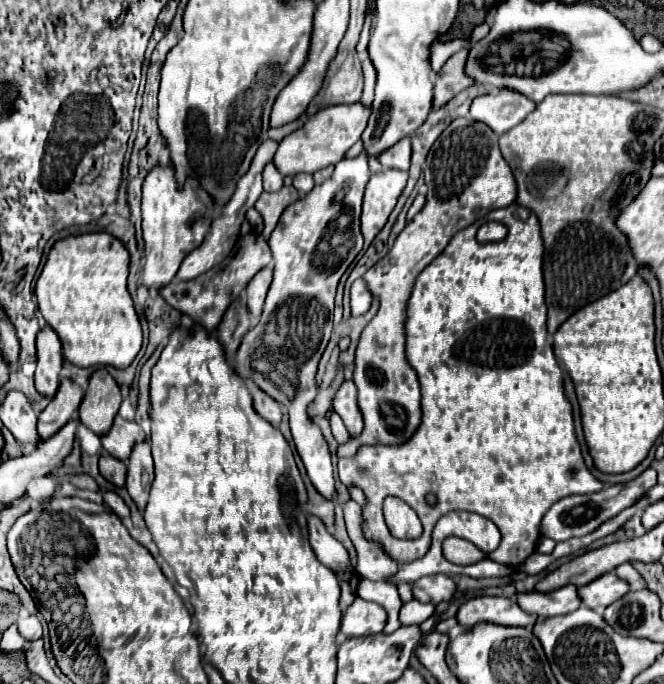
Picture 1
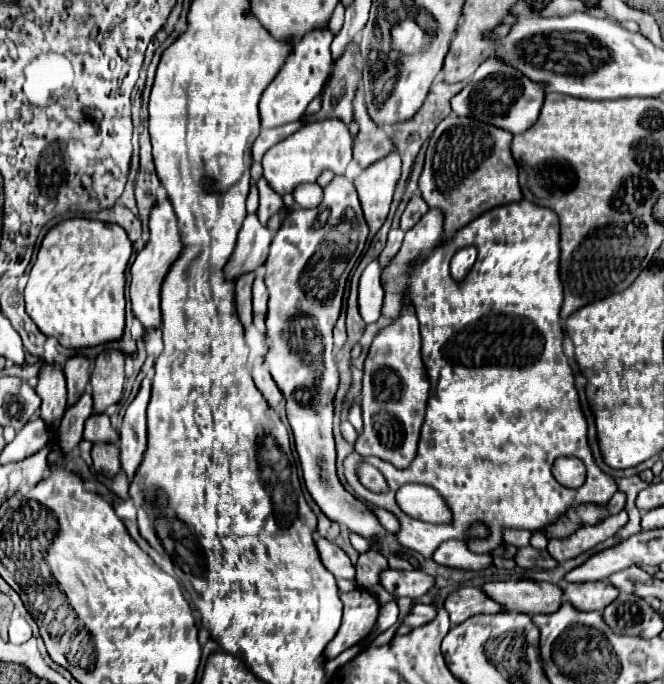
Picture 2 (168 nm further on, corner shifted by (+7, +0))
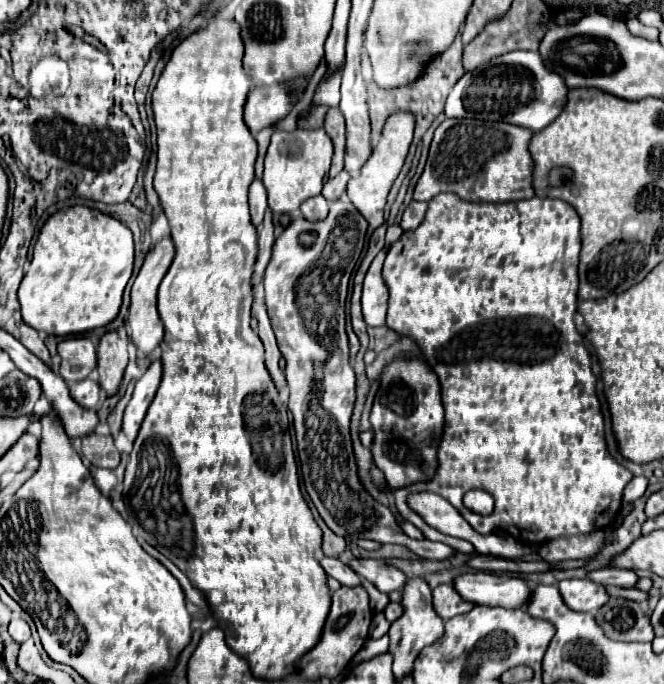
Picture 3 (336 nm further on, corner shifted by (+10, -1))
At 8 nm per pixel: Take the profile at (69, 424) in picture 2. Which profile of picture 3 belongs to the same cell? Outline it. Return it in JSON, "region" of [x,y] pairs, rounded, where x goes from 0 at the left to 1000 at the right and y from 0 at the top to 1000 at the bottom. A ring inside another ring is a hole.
{"region":[[[127,554],[127,557],[120,557],[120,560],[108,560],[108,563],[105,563],[105,577],[111,580],[111,586],[114,586],[120,595],[139,598],[139,595],[148,589],[151,566],[148,566],[148,560],[139,557],[139,554]]]}

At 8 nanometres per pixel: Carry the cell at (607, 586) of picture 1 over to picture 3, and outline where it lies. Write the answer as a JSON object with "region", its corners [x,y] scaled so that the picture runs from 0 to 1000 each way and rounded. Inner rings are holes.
{"region":[[[849,846],[840,861],[861,893],[898,896],[919,876],[916,864],[889,846]]]}

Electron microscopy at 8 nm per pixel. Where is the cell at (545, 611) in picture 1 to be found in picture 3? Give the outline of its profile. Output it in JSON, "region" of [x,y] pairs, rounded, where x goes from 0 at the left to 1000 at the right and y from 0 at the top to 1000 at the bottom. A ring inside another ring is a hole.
{"region":[[[696,838],[684,846],[687,864],[696,876],[735,885],[735,887],[759,887],[759,890],[792,890],[798,882],[798,864],[792,846],[768,844],[768,841],[741,841],[741,838]]]}

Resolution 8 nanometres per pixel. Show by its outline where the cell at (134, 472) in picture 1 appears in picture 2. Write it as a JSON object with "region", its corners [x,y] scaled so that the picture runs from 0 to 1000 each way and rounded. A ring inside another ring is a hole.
{"region":[[[218,553],[212,561],[209,576],[194,591],[185,623],[182,623],[182,681],[185,690],[200,699],[206,681],[212,678],[212,664],[218,661],[218,640],[221,640],[221,620],[218,620],[218,599],[227,579],[227,556]]]}

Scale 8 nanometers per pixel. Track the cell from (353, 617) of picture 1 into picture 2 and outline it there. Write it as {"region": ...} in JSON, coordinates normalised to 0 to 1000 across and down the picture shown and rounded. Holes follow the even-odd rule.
{"region":[[[538,860],[532,865],[514,868],[517,880],[517,906],[505,933],[489,947],[489,965],[508,962],[517,950],[544,942],[562,924],[571,898],[571,880],[550,860]]]}

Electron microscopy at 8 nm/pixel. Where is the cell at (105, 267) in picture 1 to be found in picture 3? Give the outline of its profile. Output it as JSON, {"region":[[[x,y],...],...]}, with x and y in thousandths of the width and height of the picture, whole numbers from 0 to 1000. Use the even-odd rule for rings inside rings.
{"region":[[[102,303],[84,308],[81,314],[72,317],[72,323],[63,332],[57,352],[51,358],[45,393],[30,414],[30,446],[36,472],[51,478],[54,484],[84,493],[120,490],[169,472],[181,455],[184,425],[199,402],[199,385],[202,385],[199,338],[178,320],[133,303]]]}

